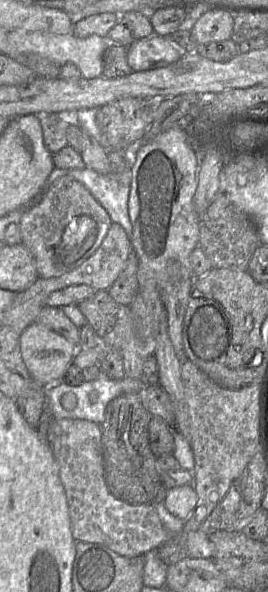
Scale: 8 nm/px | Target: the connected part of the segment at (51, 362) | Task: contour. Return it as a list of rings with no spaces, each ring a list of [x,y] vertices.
[[[33,322],[20,335],[18,350],[34,382],[50,386],[63,380],[77,346],[63,335]]]

